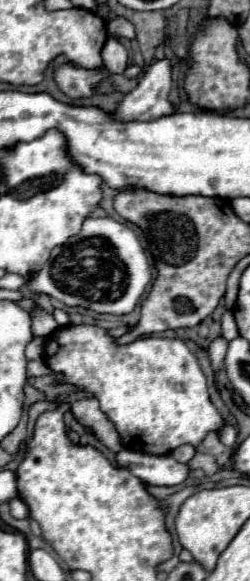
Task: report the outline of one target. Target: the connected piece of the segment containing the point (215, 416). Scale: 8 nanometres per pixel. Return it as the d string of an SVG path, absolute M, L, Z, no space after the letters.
M71 325L57 329L53 335L47 337L45 361L57 375L63 375L67 383L85 387L99 399L101 411L115 423L127 449L151 455L165 455L183 443L191 443L197 447L203 441L205 433L219 431L225 425L221 413L209 399L205 375L197 363L197 357L187 349L181 339L147 337L119 347L115 345L115 339L109 337L107 331L101 327Z

